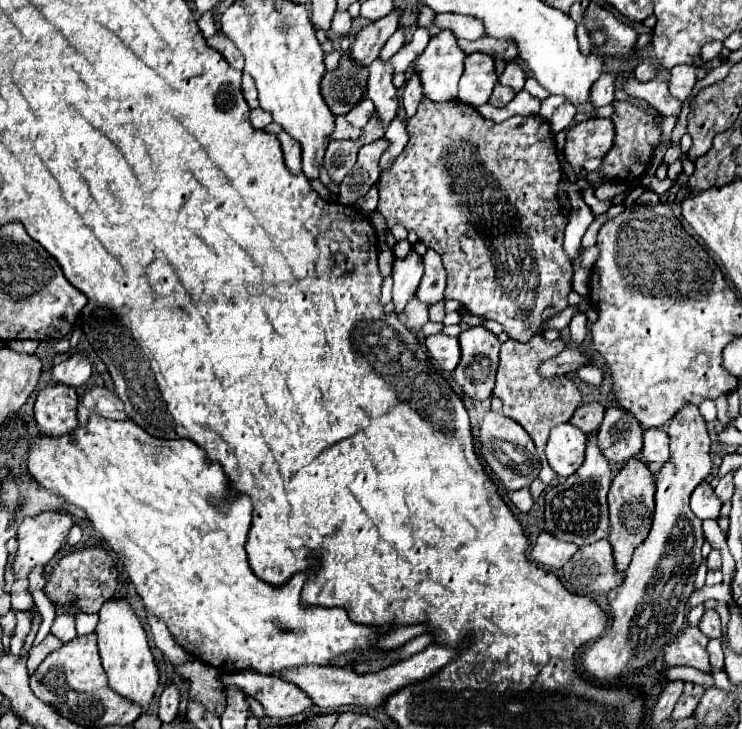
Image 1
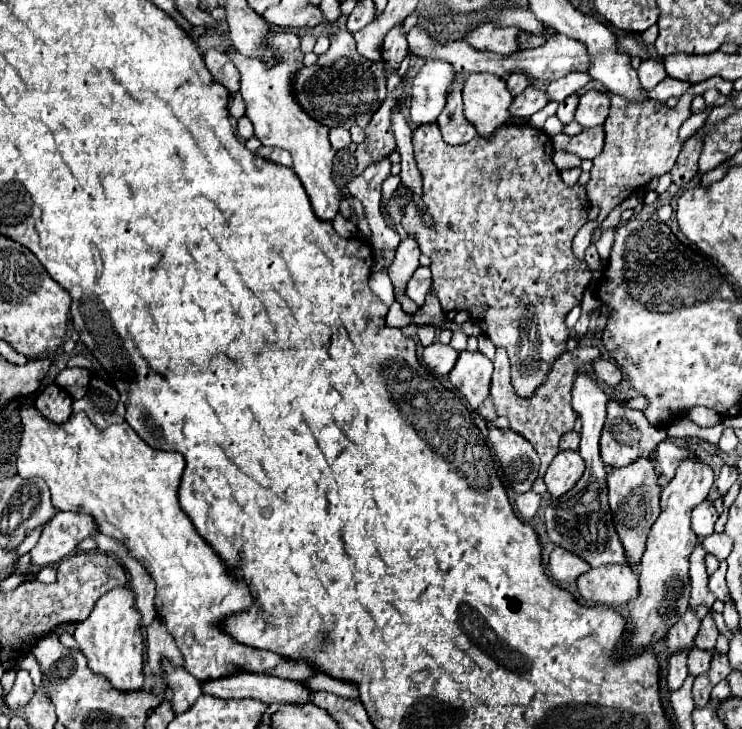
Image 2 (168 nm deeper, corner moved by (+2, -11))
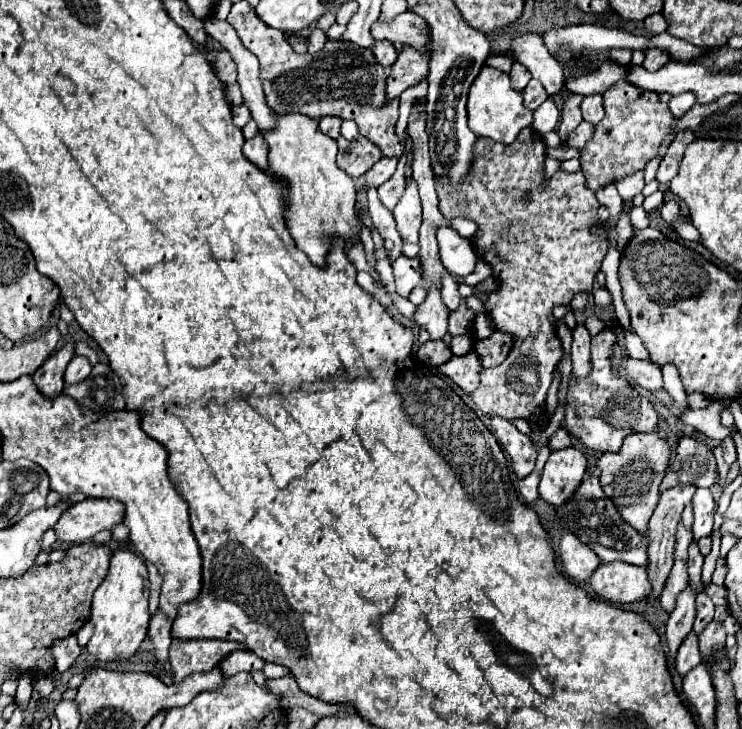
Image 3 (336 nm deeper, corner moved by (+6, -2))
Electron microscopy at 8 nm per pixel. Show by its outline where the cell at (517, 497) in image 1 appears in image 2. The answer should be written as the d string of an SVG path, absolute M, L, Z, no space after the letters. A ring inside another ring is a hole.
M529 490L529 492L523 492L523 494L517 496L515 506L517 506L519 514L521 514L525 520L529 520L529 518L533 518L535 512L539 510L539 502L541 502L541 494L535 494L533 490Z

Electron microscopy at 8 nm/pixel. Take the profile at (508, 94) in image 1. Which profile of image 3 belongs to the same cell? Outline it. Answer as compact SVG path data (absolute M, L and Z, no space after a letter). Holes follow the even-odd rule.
M531 79L529 85L523 91L523 105L531 111L535 111L543 101L547 99L547 91L543 89L543 85L537 79Z

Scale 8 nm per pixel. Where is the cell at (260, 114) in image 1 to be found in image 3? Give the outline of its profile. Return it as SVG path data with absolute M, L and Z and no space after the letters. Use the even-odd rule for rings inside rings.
M239 105L239 107L233 107L233 123L237 127L245 127L247 123L251 121L251 111L245 107L245 105Z

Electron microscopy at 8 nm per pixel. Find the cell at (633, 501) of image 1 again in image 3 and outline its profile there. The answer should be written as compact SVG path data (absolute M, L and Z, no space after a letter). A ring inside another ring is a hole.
M631 433L623 441L621 451L603 453L597 461L601 469L601 487L615 503L621 517L637 531L645 533L651 513L655 511L655 503L659 501L659 483L665 475L669 461L669 445L657 433Z

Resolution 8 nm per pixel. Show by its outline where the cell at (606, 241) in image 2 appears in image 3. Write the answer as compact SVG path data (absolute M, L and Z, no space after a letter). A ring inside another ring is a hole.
M607 185L607 187L601 187L597 191L597 199L599 203L603 203L607 209L609 209L609 219L607 223L611 223L615 219L615 215L619 215L623 211L623 199L621 195L615 191L613 185Z

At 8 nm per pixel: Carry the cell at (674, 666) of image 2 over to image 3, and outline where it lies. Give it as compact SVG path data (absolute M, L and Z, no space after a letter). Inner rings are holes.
M687 589L679 597L677 609L671 613L667 627L665 627L665 637L667 637L671 661L675 661L675 653L679 649L679 643L683 643L683 639L691 633L693 619L695 619L695 593L691 589Z

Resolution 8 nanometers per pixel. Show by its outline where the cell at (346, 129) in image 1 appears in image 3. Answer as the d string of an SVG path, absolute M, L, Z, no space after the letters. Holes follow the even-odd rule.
M326 116L321 118L321 121L319 121L319 129L321 129L325 135L337 139L337 137L339 137L339 127L341 127L341 124L342 119L339 117Z

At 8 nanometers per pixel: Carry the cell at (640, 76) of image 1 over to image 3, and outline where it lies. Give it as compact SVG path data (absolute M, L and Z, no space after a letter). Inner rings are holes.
M647 51L647 53L645 53L643 67L647 67L647 71L657 71L657 69L661 69L665 63L669 63L669 59L667 59L667 55L663 55L663 51Z

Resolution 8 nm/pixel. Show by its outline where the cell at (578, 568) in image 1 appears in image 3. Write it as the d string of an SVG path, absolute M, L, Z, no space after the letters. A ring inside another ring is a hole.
M623 561L601 563L587 579L591 589L611 603L633 603L647 597L651 591L645 567L635 567Z

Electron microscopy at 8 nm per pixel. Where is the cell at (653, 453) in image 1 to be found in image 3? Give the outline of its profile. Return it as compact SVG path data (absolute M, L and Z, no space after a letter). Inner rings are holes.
M681 437L669 465L679 475L679 483L711 487L717 479L717 465L711 449L691 437Z

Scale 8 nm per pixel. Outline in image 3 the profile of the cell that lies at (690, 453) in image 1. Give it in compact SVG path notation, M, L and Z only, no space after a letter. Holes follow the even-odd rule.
M691 483L689 485L677 485L673 489L667 489L661 493L661 499L659 499L659 505L657 509L653 511L651 515L651 521L649 521L649 529L647 529L647 557L649 557L649 563L647 563L647 575L649 575L649 583L653 587L653 591L645 597L647 603L651 601L657 601L665 583L667 583L667 577L669 577L669 571L673 567L673 553L675 553L675 539L677 539L677 525L681 523L681 513L685 509L685 505L691 503L693 495L695 495L695 489Z

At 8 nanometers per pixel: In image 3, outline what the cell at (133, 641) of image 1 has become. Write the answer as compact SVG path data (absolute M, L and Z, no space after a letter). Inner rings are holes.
M115 551L111 555L109 573L103 585L99 585L93 595L93 605L89 615L89 623L93 625L93 635L85 649L95 661L125 663L135 655L141 641L145 639L149 625L149 609L147 609L149 591L145 587L143 577L147 577L147 569L141 557L137 557L131 551Z

